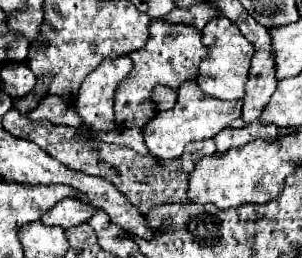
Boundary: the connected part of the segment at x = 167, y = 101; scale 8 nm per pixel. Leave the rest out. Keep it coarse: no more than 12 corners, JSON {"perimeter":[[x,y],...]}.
{"perimeter":[[156,90],[152,98],[160,102],[160,110],[170,110],[176,102],[176,92]]}

